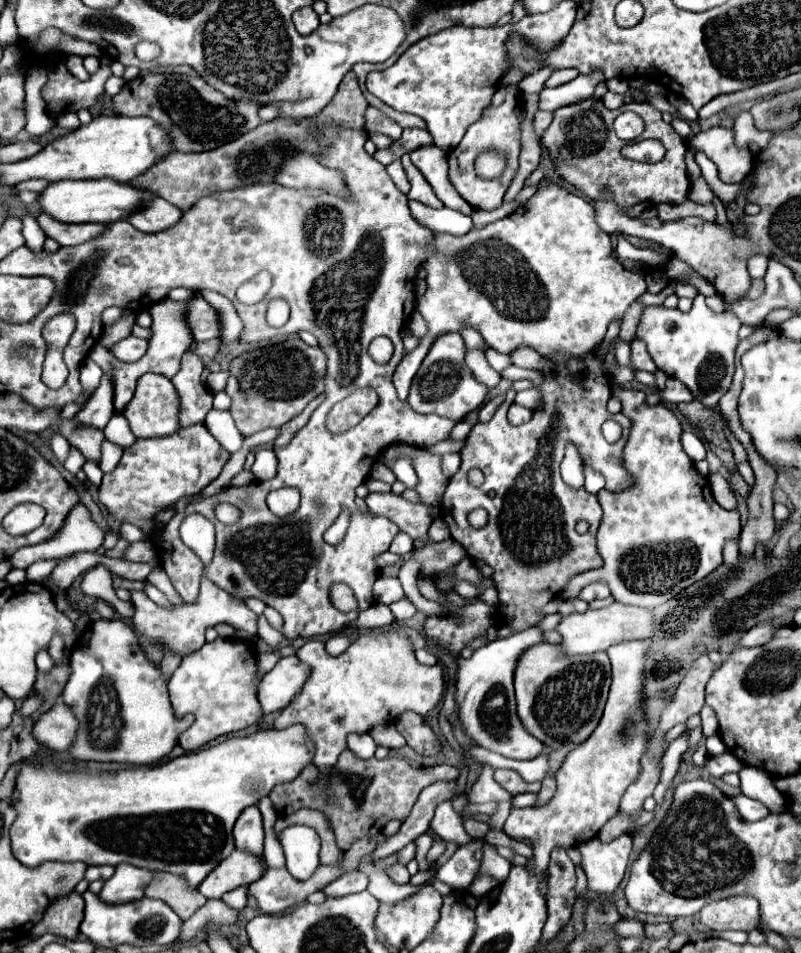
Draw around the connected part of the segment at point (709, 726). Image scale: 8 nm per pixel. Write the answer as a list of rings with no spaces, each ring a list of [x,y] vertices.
[[[705,706],[705,708],[701,710],[701,720],[703,720],[703,734],[705,734],[705,736],[717,734],[717,716],[715,716],[713,708]]]

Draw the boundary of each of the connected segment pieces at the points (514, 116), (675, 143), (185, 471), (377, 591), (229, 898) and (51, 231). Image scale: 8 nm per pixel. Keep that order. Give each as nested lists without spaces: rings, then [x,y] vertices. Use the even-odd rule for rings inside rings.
[[[505,84],[503,88],[507,88],[507,96],[505,102],[499,108],[485,108],[481,120],[477,120],[467,134],[463,136],[461,144],[449,152],[449,178],[455,184],[457,192],[473,206],[473,208],[481,208],[481,210],[493,210],[497,206],[501,206],[503,202],[503,194],[511,182],[511,178],[517,172],[517,158],[521,152],[521,134],[519,134],[519,116],[521,116],[521,94],[519,94],[519,86],[517,84]],[[485,150],[495,150],[499,154],[505,156],[505,170],[501,176],[491,178],[491,180],[483,180],[477,174],[473,174],[473,164],[477,160],[477,156]]]
[[[587,98],[569,106],[561,106],[553,112],[553,122],[545,130],[541,142],[549,152],[551,162],[555,164],[555,172],[559,178],[575,186],[587,198],[601,196],[601,188],[609,184],[617,204],[629,212],[637,212],[633,206],[653,206],[661,202],[681,204],[687,200],[689,192],[689,176],[685,166],[685,140],[661,118],[661,112],[649,104],[637,104],[637,114],[645,120],[643,138],[657,138],[667,148],[667,154],[661,162],[655,164],[641,164],[635,160],[627,160],[621,156],[621,148],[625,146],[623,140],[617,138],[613,130],[613,120],[619,112],[609,110],[597,98]]]
[[[203,424],[181,428],[167,438],[139,438],[123,450],[123,458],[115,472],[105,474],[99,486],[99,500],[117,522],[131,522],[141,528],[151,542],[155,516],[171,508],[179,498],[199,494],[211,484],[229,460],[229,452],[209,434]]]
[[[379,576],[373,585],[373,594],[377,602],[386,605],[393,603],[393,600],[404,598],[404,590],[398,578]]]
[[[239,886],[237,890],[227,892],[221,900],[223,900],[227,906],[233,906],[235,910],[243,910],[245,904],[247,904],[247,886]]]
[[[39,214],[37,216],[41,228],[49,238],[55,238],[61,246],[77,246],[83,242],[89,242],[97,236],[103,234],[105,224],[65,224],[59,220],[53,220],[49,214]]]

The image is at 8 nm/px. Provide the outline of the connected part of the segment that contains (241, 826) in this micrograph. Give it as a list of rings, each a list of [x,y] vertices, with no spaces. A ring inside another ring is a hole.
[[[257,806],[253,808],[245,808],[245,812],[239,816],[235,830],[235,848],[249,852],[257,858],[263,858],[263,840],[265,840],[265,832],[263,832],[263,820],[261,820],[261,812]]]

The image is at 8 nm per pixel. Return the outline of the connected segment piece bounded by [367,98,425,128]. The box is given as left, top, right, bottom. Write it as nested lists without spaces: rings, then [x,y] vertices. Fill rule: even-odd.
[[[371,98],[371,100],[367,100],[371,106],[375,106],[375,108],[379,108],[381,112],[385,112],[387,116],[391,116],[401,128],[411,128],[411,126],[417,126],[417,128],[425,128],[425,122],[419,118],[419,116],[415,116],[415,114],[401,114],[401,112],[397,112],[397,110],[393,110],[391,106],[385,106],[381,100],[377,100],[377,98]]]

